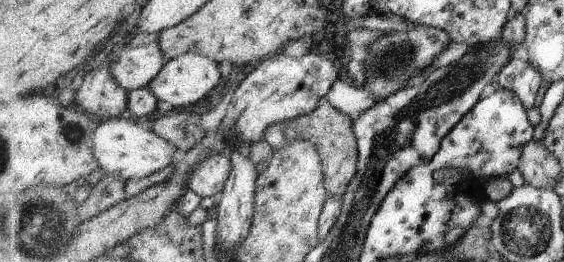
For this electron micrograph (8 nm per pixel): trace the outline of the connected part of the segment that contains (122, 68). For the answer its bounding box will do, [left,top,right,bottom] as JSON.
[109,41,167,91]

